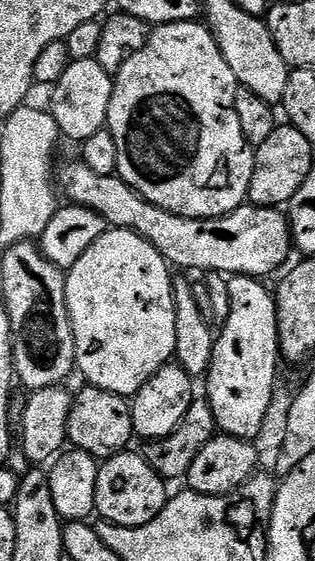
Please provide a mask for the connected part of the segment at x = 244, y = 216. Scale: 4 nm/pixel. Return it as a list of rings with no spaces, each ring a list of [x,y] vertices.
[[[83,162],[69,164],[60,169],[59,184],[65,187],[68,198],[82,208],[95,210],[105,219],[106,225],[126,228],[139,234],[174,269],[198,268],[201,274],[219,272],[234,276],[255,276],[266,278],[276,268],[286,267],[285,259],[291,253],[289,218],[281,208],[258,208],[242,206],[225,216],[210,220],[183,218],[147,202],[131,186],[127,186],[120,176],[95,174]]]

